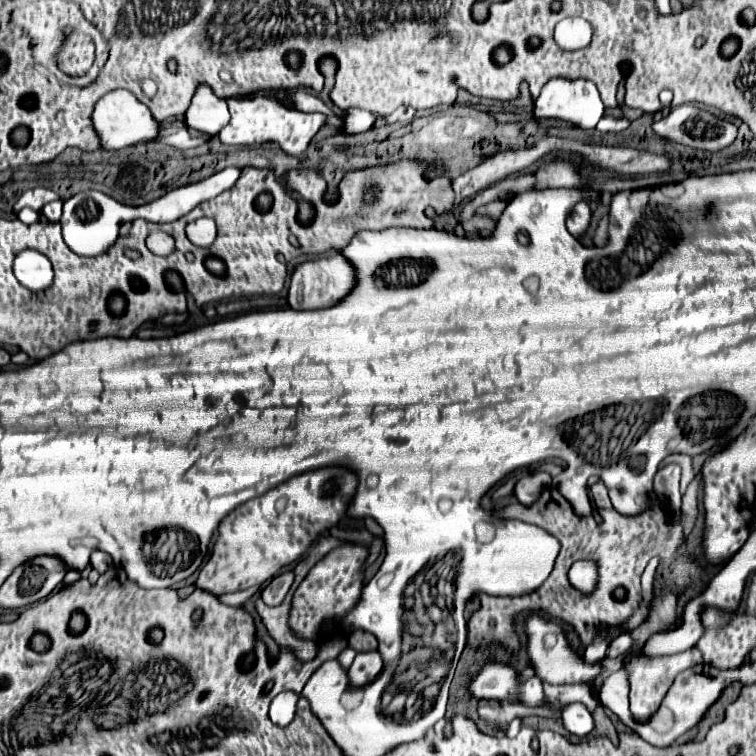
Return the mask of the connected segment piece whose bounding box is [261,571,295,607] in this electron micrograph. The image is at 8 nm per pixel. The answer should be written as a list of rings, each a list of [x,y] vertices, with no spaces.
[[[285,571],[285,573],[273,577],[271,583],[261,591],[261,599],[265,601],[265,605],[269,605],[269,607],[281,605],[281,601],[285,599],[287,591],[289,591],[291,585],[293,585],[293,579],[295,579],[293,571]]]

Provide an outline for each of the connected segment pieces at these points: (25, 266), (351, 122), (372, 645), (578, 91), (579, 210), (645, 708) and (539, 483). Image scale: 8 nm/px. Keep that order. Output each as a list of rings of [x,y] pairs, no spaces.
[[[21,251],[13,269],[19,283],[31,291],[43,291],[53,283],[53,267],[39,251]]]
[[[347,109],[343,115],[343,133],[353,135],[353,133],[363,133],[373,127],[373,115],[365,109]]]
[[[357,629],[357,631],[353,631],[353,633],[349,635],[347,645],[349,645],[351,649],[355,649],[355,651],[375,651],[375,649],[377,649],[377,639],[375,639],[371,633]]]
[[[553,77],[549,79],[543,89],[541,95],[535,101],[535,117],[543,119],[543,117],[555,117],[561,121],[569,121],[575,123],[581,129],[595,129],[595,125],[599,123],[599,119],[605,113],[605,105],[599,97],[599,89],[593,81],[583,81],[583,79],[565,79],[565,77]]]
[[[577,203],[575,209],[571,211],[569,219],[567,219],[567,229],[569,229],[569,233],[571,233],[575,239],[583,237],[585,231],[587,231],[587,227],[589,227],[589,223],[591,223],[591,207],[589,207],[587,203]]]
[[[697,647],[685,651],[685,653],[677,653],[677,655],[671,655],[671,657],[645,657],[645,655],[639,655],[639,657],[633,657],[629,663],[623,665],[623,669],[629,673],[629,685],[631,685],[631,691],[629,691],[629,705],[631,705],[631,713],[637,721],[647,721],[661,705],[665,693],[669,691],[675,675],[683,669],[689,669],[697,663],[703,663],[703,657],[701,653],[697,651]]]
[[[543,471],[531,472],[523,476],[515,485],[515,497],[519,499],[521,505],[533,505],[541,491],[551,485],[551,475]]]

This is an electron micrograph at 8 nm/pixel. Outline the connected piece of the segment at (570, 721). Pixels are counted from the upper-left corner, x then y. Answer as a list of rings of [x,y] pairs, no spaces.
[[[569,703],[561,707],[561,723],[563,727],[577,737],[587,737],[595,729],[593,715],[587,711],[583,703]]]

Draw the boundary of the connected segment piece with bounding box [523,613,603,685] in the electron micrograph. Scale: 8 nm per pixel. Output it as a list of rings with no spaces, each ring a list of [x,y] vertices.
[[[529,613],[523,619],[523,631],[527,635],[527,655],[529,655],[531,667],[541,681],[553,683],[553,685],[593,683],[603,673],[601,661],[597,661],[597,663],[583,661],[583,655],[569,645],[563,625],[557,623],[555,619],[547,617],[547,615],[539,615],[539,613]]]

